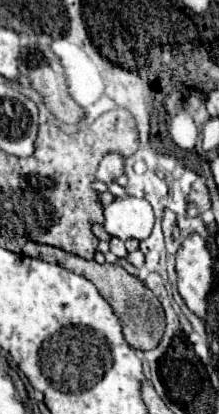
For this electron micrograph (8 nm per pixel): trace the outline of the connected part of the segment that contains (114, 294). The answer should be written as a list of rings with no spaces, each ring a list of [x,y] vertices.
[[[31,240],[23,246],[23,254],[33,256],[33,258],[41,258],[41,260],[47,260],[47,262],[55,262],[55,264],[91,280],[95,284],[95,288],[99,290],[99,294],[111,304],[115,316],[119,316],[123,336],[125,336],[125,340],[131,348],[151,350],[159,344],[159,340],[163,336],[163,330],[165,330],[165,314],[163,314],[161,302],[155,298],[155,294],[139,278],[131,276],[125,268],[121,268],[117,264],[109,264],[109,262],[97,264],[95,260],[83,260],[81,256],[69,254],[61,248],[55,248],[55,246],[49,246],[49,244],[35,244]]]

